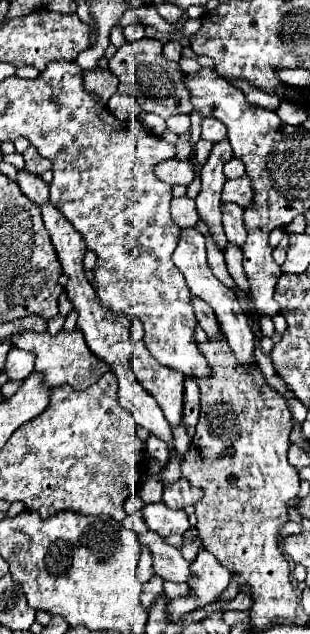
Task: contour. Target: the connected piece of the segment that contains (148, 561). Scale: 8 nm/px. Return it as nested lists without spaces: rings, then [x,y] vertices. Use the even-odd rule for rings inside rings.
[[[141,546],[141,560],[139,560],[139,568],[137,568],[137,576],[141,582],[147,582],[153,576],[153,556],[151,550],[147,546]]]

